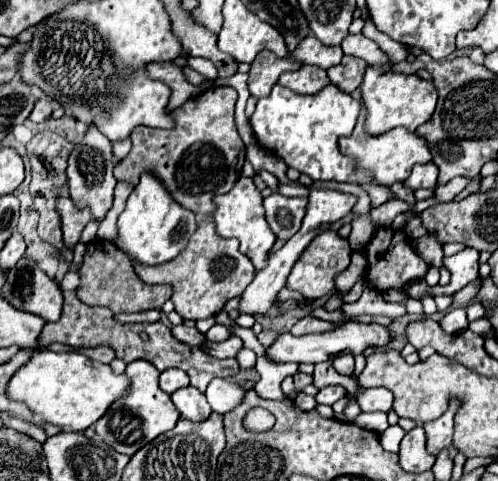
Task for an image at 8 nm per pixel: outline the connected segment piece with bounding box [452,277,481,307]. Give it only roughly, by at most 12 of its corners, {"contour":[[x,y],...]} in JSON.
{"contour":[[480,277],[453,295],[453,303],[463,307],[473,302]]}

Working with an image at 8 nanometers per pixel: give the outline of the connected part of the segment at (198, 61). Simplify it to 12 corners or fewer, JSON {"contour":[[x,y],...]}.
{"contour":[[187,57],[205,79],[217,79],[217,67],[203,57]]}

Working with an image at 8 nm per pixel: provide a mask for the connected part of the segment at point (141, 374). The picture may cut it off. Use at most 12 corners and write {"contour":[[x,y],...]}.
{"contour":[[149,361],[129,363],[129,397],[95,431],[131,457],[181,415]]}

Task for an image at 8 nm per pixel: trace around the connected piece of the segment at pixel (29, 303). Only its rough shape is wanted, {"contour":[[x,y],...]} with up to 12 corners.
{"contour":[[35,259],[7,271],[3,299],[57,321],[63,293]]}

